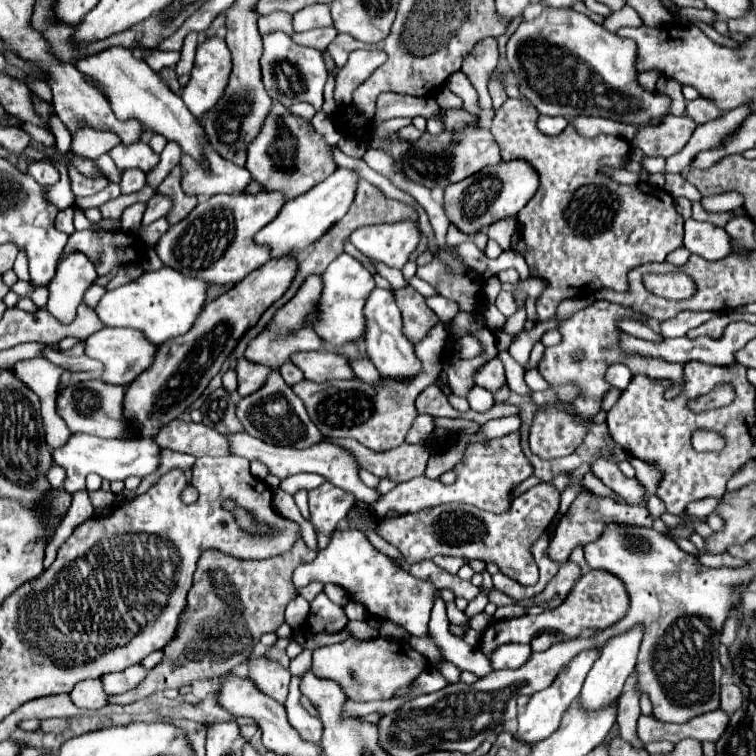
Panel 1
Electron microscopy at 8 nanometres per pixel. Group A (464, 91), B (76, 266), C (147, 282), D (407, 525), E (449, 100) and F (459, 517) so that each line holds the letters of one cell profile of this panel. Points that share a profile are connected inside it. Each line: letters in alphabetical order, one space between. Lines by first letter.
A
B
C
D F
E

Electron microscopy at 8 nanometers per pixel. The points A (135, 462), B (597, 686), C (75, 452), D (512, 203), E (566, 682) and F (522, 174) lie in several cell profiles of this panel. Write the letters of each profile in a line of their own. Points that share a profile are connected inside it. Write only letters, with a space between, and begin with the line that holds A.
A C
B
D F
E

